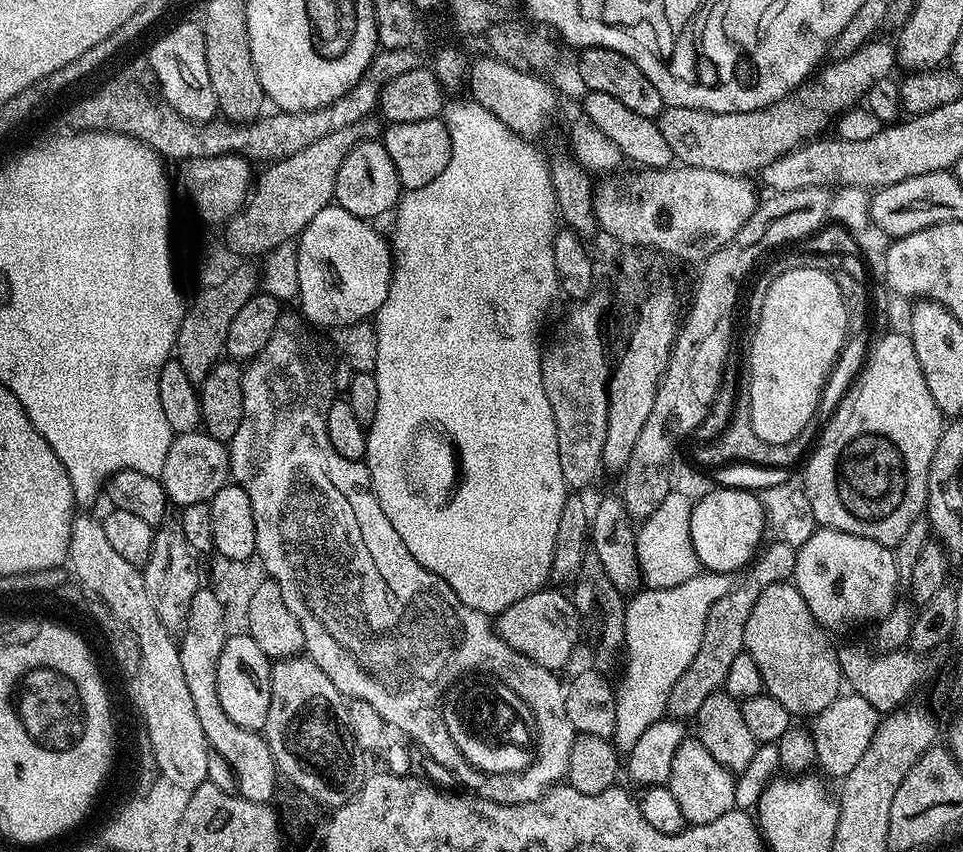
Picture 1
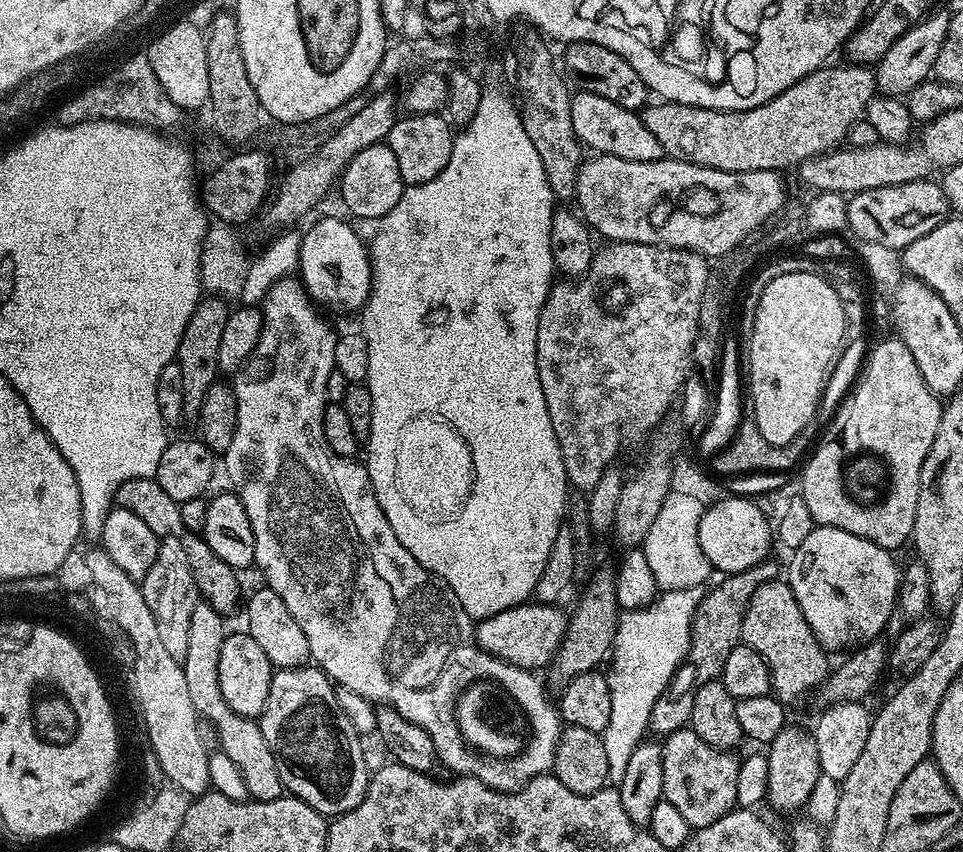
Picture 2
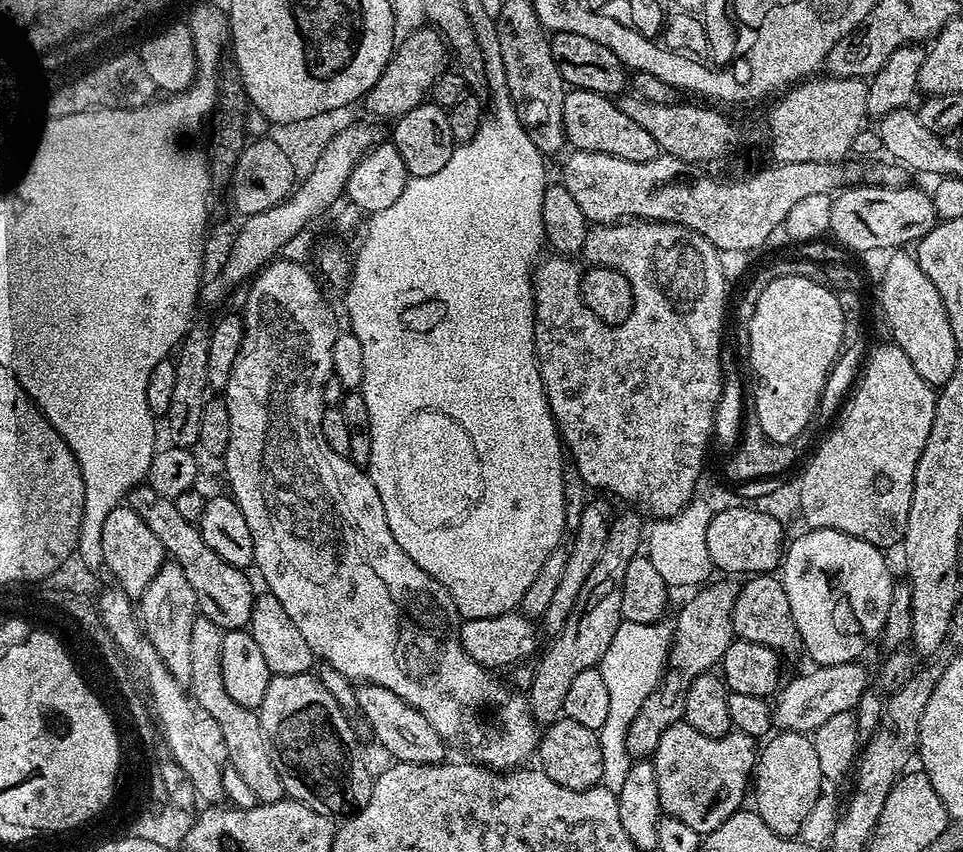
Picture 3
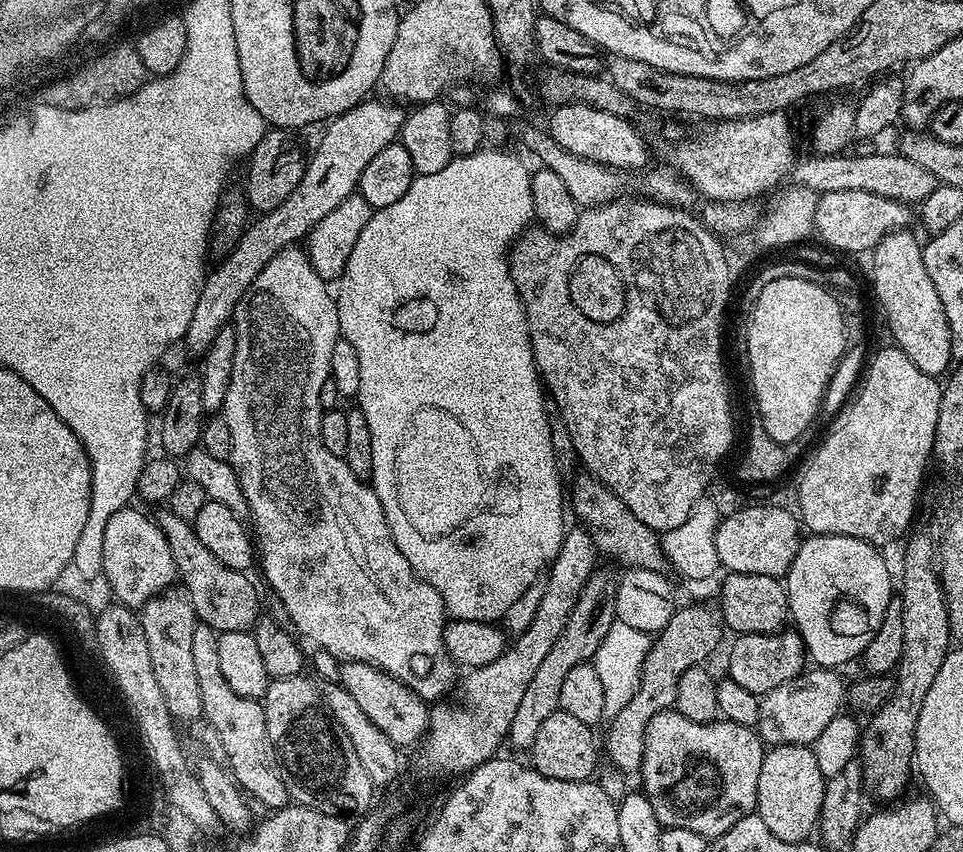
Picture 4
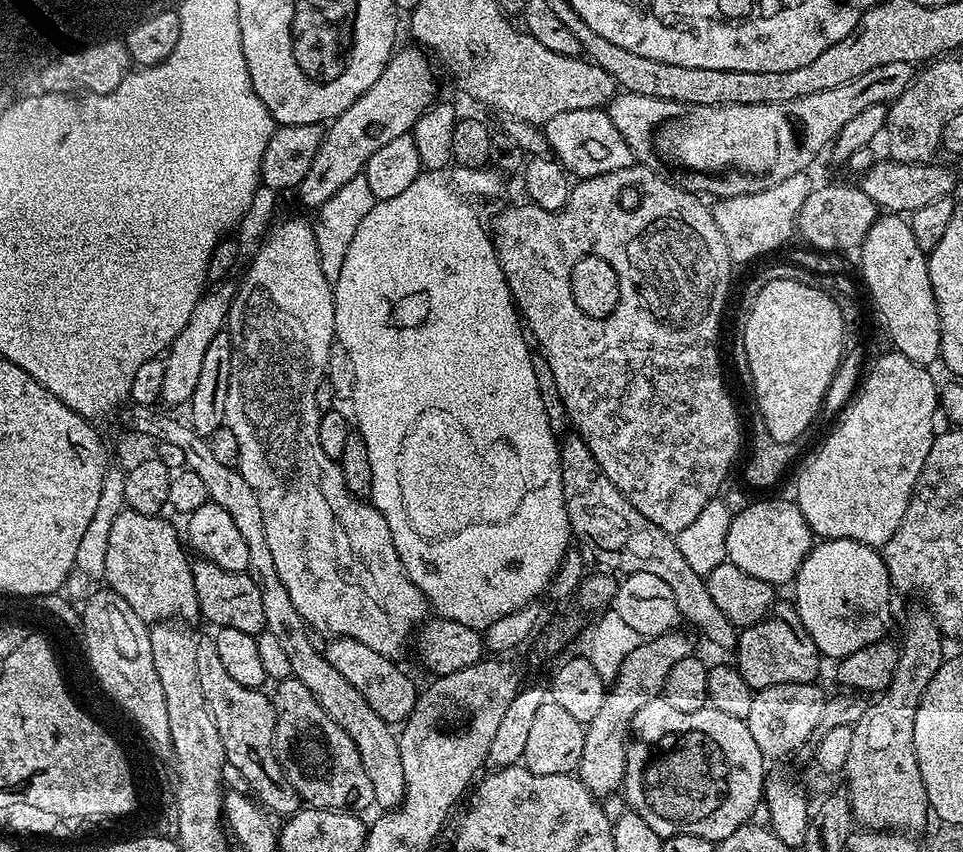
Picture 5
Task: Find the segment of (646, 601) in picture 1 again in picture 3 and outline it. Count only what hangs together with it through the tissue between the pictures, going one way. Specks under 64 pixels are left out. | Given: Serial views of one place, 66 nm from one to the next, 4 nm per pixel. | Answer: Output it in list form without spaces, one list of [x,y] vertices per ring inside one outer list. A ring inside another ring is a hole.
[[[624,620],[614,633],[604,657],[599,662],[600,673],[606,681],[606,691],[610,693],[610,710],[606,713],[606,723],[600,727],[599,738],[602,746],[602,778],[600,784],[611,792],[620,792],[626,782],[626,774],[630,774],[630,766],[634,762],[633,757],[628,755],[626,746],[626,734],[630,730],[630,722],[638,716],[638,710],[642,702],[650,696],[655,688],[660,687],[664,678],[664,669],[668,662],[668,652],[672,648],[671,623],[657,622],[655,624],[643,624],[642,622],[630,622]]]

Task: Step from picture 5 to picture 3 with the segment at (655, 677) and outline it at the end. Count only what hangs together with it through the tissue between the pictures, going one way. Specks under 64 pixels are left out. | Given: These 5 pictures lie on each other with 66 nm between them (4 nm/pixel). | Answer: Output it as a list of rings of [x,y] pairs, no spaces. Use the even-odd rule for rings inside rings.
[[[736,578],[713,579],[705,583],[701,592],[696,592],[680,608],[674,619],[672,629],[672,648],[668,652],[668,662],[664,669],[664,678],[660,687],[642,702],[638,716],[630,722],[630,730],[626,734],[628,755],[633,758],[648,758],[656,751],[658,738],[672,724],[681,723],[684,719],[684,703],[686,690],[690,690],[690,682],[698,678],[698,674],[713,671],[726,654],[734,639],[732,631],[732,615],[734,602],[740,593],[741,581]]]

